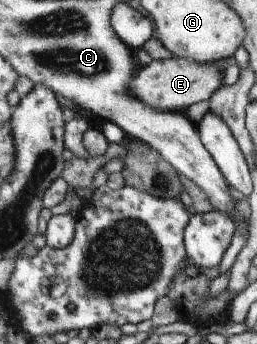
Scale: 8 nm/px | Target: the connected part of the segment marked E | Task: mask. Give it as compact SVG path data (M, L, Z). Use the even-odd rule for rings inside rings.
M182 57L152 60L149 65L140 67L134 80L130 82L130 88L133 89L134 96L150 104L150 108L183 113L188 106L193 108L198 102L212 100L217 90L225 86L223 82L225 69L226 67L221 64L200 63Z

